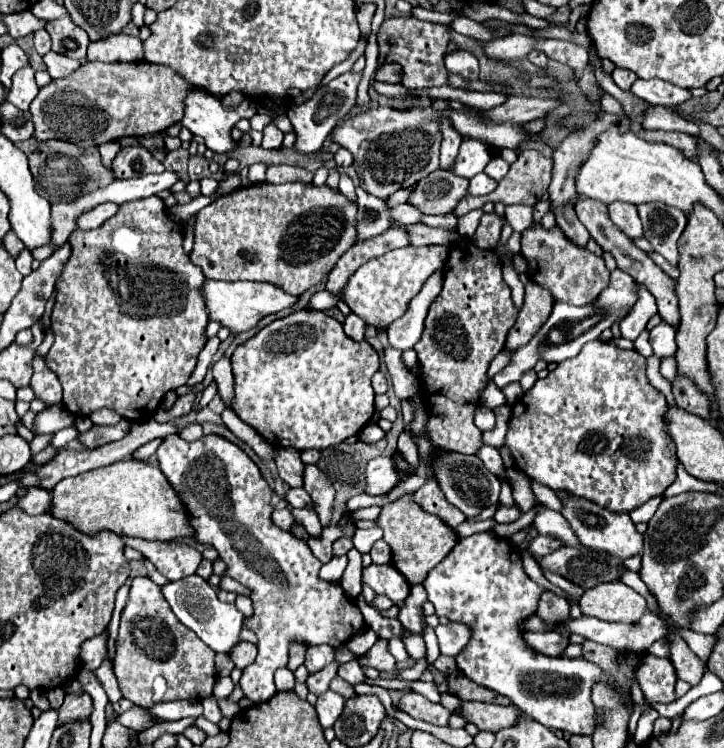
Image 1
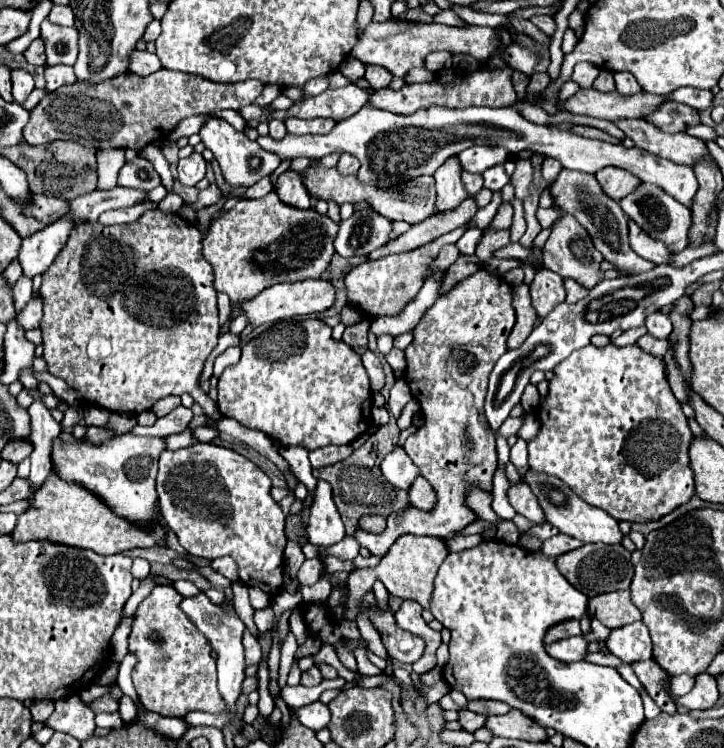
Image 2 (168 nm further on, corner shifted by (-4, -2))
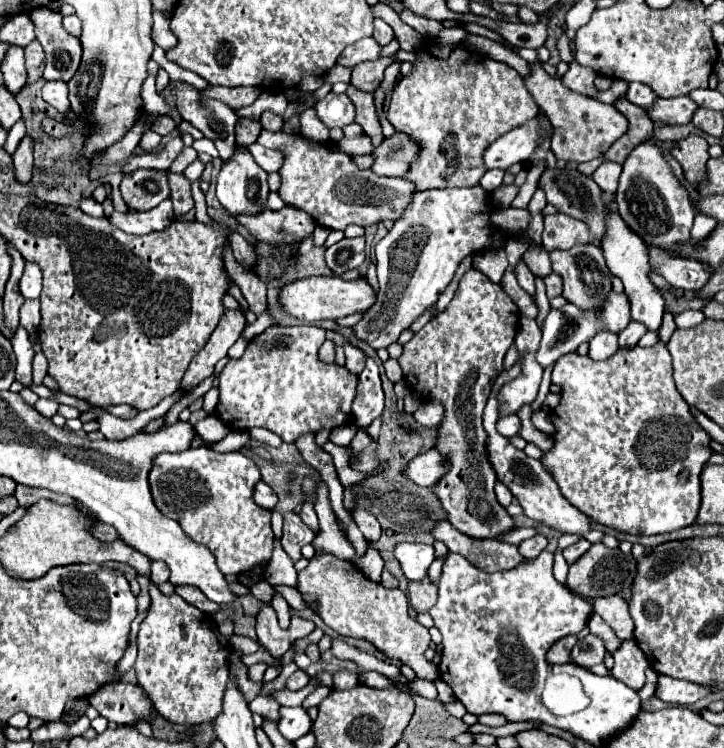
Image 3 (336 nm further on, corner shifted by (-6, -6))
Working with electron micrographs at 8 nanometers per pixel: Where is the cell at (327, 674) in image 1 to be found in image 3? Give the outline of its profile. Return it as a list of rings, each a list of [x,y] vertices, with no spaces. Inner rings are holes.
[[[296,670],[296,672],[288,678],[286,688],[288,688],[288,690],[300,690],[300,688],[304,688],[304,686],[308,684],[308,680],[310,680],[310,676],[308,676],[304,670]]]

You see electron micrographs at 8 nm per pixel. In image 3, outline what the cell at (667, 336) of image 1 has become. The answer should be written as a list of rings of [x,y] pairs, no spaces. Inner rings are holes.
[[[614,212],[608,220],[606,238],[600,248],[604,252],[604,258],[606,258],[610,272],[624,282],[624,292],[630,296],[630,304],[632,304],[632,320],[642,322],[652,332],[658,332],[662,326],[664,298],[654,292],[654,286],[648,280],[650,266],[648,266],[648,256],[646,256],[646,242],[624,224],[624,220],[620,218],[618,212]]]

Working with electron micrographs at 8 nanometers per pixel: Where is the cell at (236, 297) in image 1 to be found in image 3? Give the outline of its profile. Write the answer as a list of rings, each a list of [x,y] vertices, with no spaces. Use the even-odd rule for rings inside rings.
[[[308,276],[302,280],[294,280],[290,284],[286,284],[284,288],[280,288],[280,304],[284,308],[284,312],[288,316],[294,316],[298,320],[304,322],[318,322],[318,320],[338,320],[356,312],[364,312],[368,310],[376,298],[374,298],[374,290],[368,284],[366,278],[358,278],[358,280],[342,280],[338,276],[330,278],[330,276]]]

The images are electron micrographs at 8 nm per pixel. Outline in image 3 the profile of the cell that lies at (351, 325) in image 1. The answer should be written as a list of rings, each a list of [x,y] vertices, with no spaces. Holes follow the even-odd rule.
[[[366,358],[366,368],[360,374],[358,394],[352,402],[352,416],[356,426],[370,426],[384,410],[384,390],[380,382],[380,372],[374,358]]]

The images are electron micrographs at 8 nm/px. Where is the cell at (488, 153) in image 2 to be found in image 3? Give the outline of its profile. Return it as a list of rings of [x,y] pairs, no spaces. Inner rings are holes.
[[[536,120],[506,132],[484,150],[486,168],[508,170],[516,162],[532,160],[532,152],[540,142],[540,126]]]

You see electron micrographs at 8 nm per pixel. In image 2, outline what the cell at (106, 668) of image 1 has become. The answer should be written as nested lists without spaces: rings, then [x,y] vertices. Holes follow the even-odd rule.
[[[122,696],[122,702],[120,702],[120,718],[124,724],[132,724],[134,718],[136,718],[136,704],[130,696]]]

